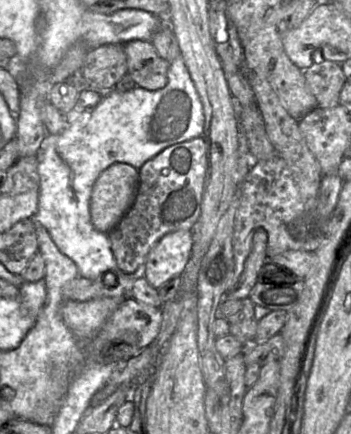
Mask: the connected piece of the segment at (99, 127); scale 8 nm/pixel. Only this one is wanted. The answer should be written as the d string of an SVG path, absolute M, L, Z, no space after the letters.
M180 54L170 62L167 76L166 86L156 91L136 86L124 93L116 90L107 92L88 119L68 124L60 134L47 133L35 155L40 187L38 209L31 219L42 225L60 252L76 264L78 277L94 280L103 276L105 284L112 286L115 282L114 275L121 271L111 251L109 235L97 231L91 222L90 197L99 175L118 162L140 169L145 162L165 148L203 135L205 117L202 102Z

